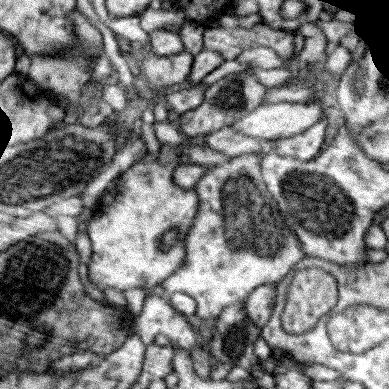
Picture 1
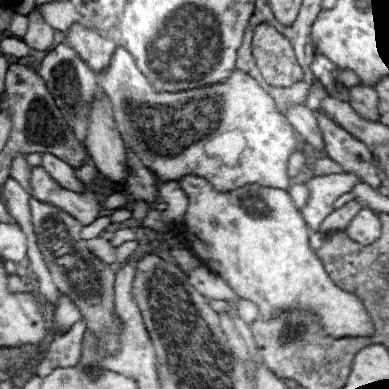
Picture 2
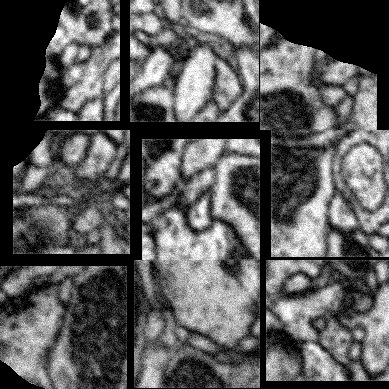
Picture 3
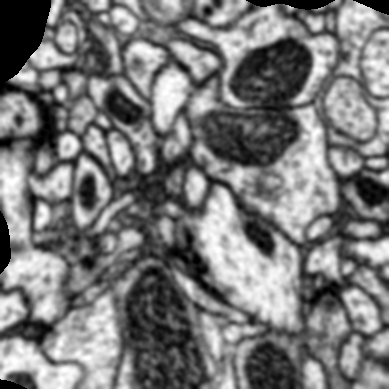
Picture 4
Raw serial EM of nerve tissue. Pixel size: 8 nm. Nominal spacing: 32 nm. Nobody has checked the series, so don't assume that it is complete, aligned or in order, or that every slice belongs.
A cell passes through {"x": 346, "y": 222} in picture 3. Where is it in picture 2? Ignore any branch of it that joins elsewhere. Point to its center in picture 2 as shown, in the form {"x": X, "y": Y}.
{"x": 305, "y": 122}

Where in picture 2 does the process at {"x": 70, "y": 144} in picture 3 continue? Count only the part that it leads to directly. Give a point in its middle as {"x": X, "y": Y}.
{"x": 10, "y": 241}

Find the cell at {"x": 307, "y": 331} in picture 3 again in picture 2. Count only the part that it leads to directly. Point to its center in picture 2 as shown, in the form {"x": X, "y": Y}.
{"x": 299, "y": 195}

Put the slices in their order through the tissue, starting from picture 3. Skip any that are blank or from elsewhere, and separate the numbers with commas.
3, 1, 4, 2

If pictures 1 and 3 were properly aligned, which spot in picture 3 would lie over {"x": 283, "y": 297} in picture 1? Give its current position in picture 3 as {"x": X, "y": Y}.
{"x": 350, "y": 197}

